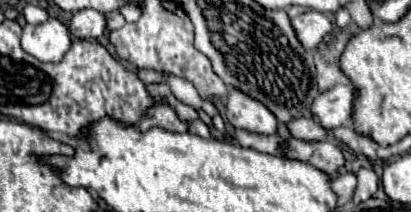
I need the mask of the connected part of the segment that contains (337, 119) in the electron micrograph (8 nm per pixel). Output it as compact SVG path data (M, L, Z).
M339 84L329 92L323 92L319 98L315 98L311 106L311 114L321 122L325 130L333 130L343 126L347 120L351 120L351 108L353 108L353 86Z

